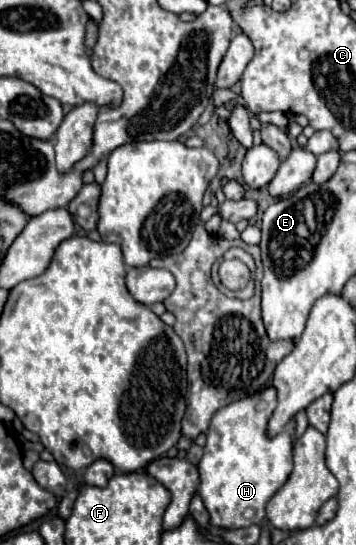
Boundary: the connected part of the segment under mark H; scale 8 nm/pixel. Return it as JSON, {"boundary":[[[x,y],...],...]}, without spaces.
{"boundary":[[[267,387],[253,397],[221,407],[213,415],[199,461],[199,495],[209,511],[209,525],[219,529],[241,529],[261,523],[267,501],[285,485],[293,469],[291,449],[295,421],[291,421],[283,433],[269,439],[265,427],[275,405],[277,397],[273,387]]]}

